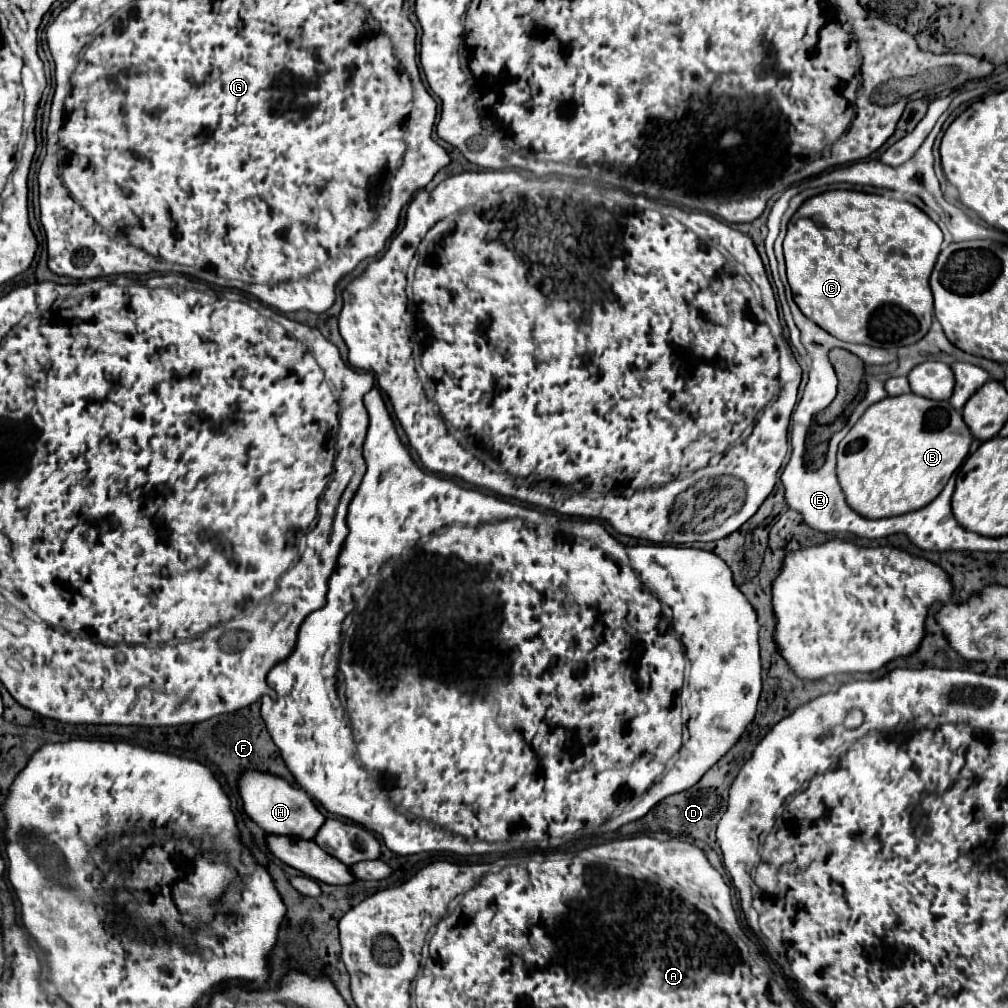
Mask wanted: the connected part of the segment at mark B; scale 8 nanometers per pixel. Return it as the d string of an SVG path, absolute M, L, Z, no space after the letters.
M918 394L886 396L884 400L872 404L860 420L852 426L838 448L838 480L846 494L852 510L864 518L888 518L900 516L932 502L940 490L946 486L950 476L968 456L972 442L972 432L962 420L962 412L952 408L950 402L936 402L922 398Z

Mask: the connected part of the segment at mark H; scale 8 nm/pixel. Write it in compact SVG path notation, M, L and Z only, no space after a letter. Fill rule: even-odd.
M244 772L238 780L238 788L240 788L240 796L244 800L246 814L260 828L264 828L270 834L288 836L288 838L296 838L296 840L300 840L300 838L314 840L326 820L302 788L294 788L278 776L264 774L264 772Z

